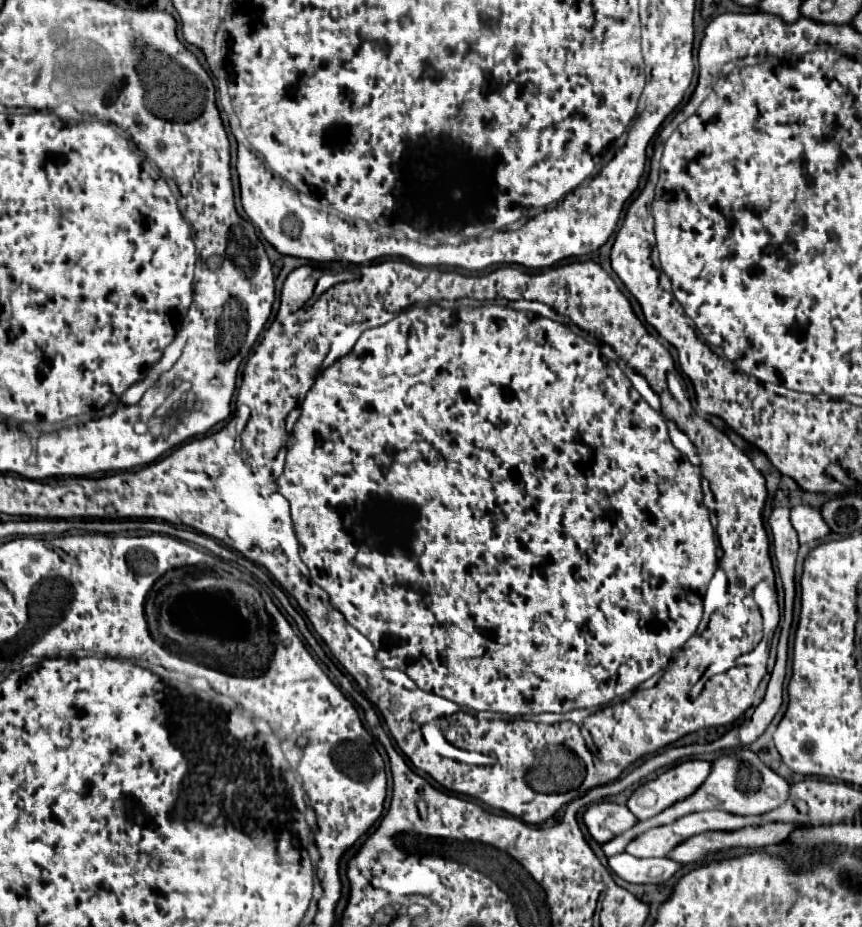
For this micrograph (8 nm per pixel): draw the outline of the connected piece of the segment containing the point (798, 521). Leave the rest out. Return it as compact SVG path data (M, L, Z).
M801 503L791 509L791 525L797 529L799 543L809 543L815 539L825 537L831 529L821 517L821 511L817 507L811 507L807 503Z

